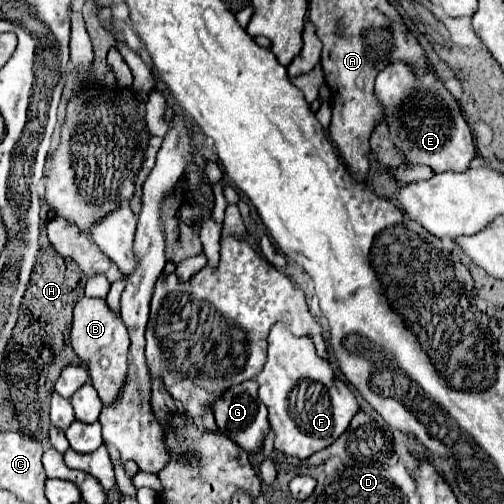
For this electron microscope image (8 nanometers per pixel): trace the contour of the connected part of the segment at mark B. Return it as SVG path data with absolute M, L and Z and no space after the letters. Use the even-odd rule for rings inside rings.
M83 297L75 303L73 309L73 327L71 327L71 345L77 357L87 365L93 387L99 393L99 399L107 405L117 399L119 389L123 387L127 375L127 351L129 335L123 319L109 309L105 299Z

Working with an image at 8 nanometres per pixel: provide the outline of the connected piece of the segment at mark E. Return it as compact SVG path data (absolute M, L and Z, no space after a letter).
M405 63L387 65L377 75L375 95L385 105L391 141L413 165L429 165L435 173L465 171L469 167L475 157L473 133L463 119L459 103L431 71L417 79Z

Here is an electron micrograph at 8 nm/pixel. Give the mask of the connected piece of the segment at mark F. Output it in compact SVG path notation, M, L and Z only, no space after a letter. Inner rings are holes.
M279 321L271 327L267 343L267 363L255 381L259 383L259 399L269 409L269 423L275 431L275 449L299 459L307 459L335 443L345 433L351 419L359 413L359 403L349 387L345 387L345 395L333 387L335 373L331 365L317 355L309 337L295 337L285 321ZM299 385L301 405L289 401L289 395Z

